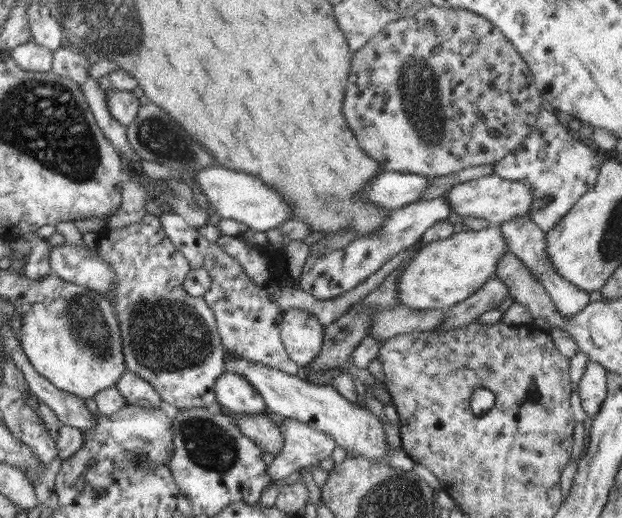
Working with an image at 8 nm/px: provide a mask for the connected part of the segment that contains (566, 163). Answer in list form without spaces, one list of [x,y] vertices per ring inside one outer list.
[[[540,109],[538,124],[516,150],[494,163],[494,174],[532,188],[533,203],[528,218],[543,232],[560,223],[569,210],[597,182],[604,157],[582,143],[570,128],[559,123],[554,113]]]

